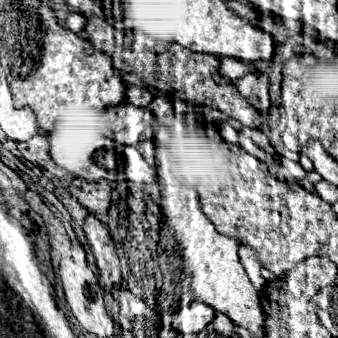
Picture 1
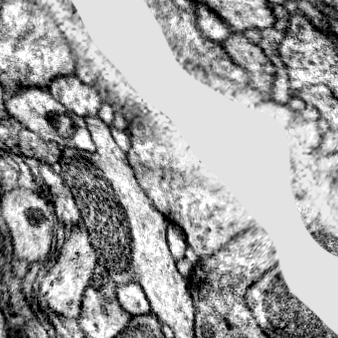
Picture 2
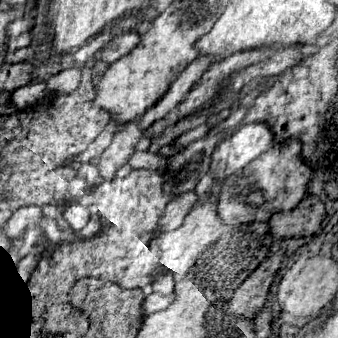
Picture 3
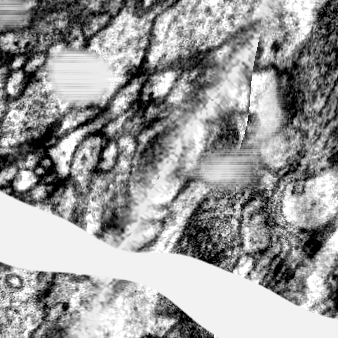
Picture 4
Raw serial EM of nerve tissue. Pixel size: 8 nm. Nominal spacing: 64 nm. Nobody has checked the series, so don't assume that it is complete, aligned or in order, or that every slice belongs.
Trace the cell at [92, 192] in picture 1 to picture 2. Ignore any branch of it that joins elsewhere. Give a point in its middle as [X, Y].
[33, 148]

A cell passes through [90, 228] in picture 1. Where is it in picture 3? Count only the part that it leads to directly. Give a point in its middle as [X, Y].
[250, 298]

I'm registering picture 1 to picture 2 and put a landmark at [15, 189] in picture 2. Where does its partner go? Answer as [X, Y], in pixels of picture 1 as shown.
[67, 251]

